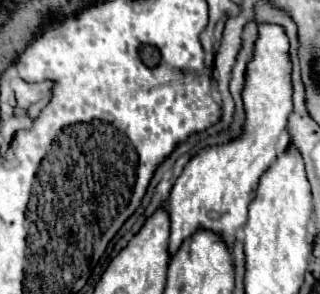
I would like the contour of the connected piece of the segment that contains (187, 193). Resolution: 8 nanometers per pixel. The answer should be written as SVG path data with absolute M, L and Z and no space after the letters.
M258 25L258 31L256 55L248 65L246 87L242 93L246 107L246 133L238 141L202 149L176 179L168 199L170 257L174 257L186 237L200 229L216 233L228 247L232 247L236 243L236 231L246 223L248 205L254 199L258 177L274 163L274 157L278 157L276 143L280 133L286 129L288 115L292 113L288 37L278 25Z

